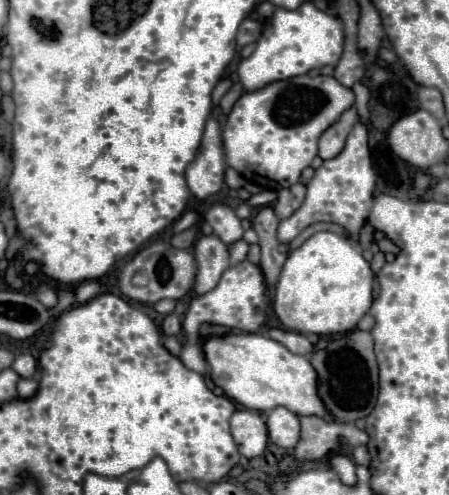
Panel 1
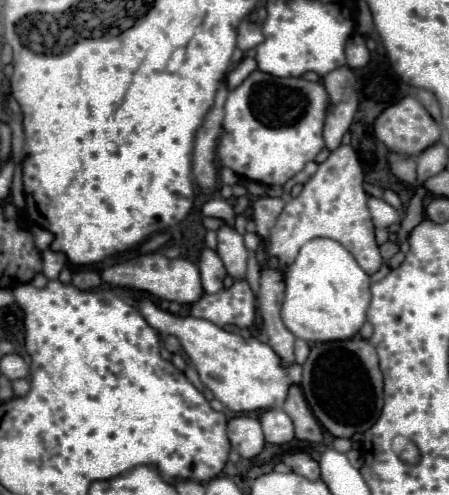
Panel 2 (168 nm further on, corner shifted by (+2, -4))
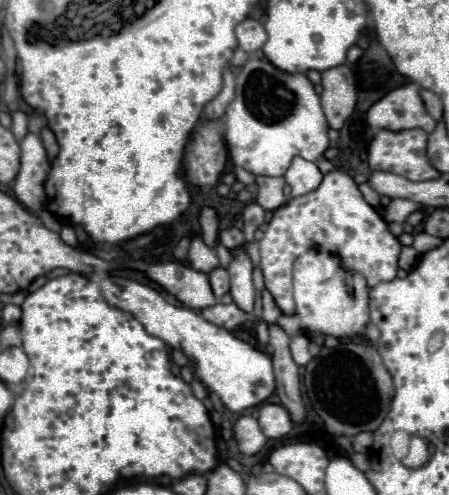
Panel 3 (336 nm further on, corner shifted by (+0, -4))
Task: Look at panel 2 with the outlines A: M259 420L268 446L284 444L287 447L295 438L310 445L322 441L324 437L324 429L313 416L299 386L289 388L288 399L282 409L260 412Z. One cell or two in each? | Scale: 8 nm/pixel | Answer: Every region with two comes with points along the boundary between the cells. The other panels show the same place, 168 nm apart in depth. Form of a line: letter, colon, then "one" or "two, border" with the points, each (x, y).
A: two, border (281, 409), (291, 420), (295, 437)

